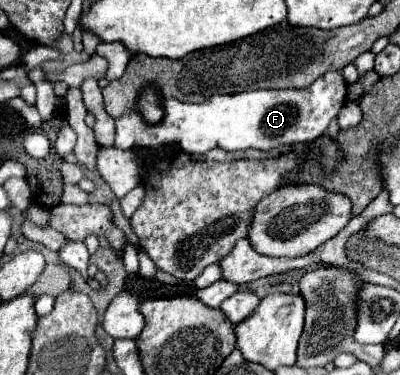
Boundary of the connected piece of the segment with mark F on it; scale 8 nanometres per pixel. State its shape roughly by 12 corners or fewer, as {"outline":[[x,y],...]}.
{"outline":[[342,71],[306,89],[162,99],[130,109],[116,147],[274,149],[320,137],[346,103]]}

